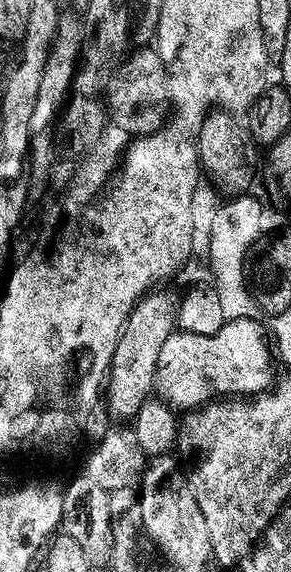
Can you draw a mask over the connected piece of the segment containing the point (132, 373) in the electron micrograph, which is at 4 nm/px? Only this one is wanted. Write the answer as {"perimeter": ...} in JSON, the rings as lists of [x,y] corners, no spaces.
{"perimeter":[[[162,290],[147,292],[130,313],[110,364],[108,407],[111,417],[118,422],[133,421],[142,403],[151,395],[156,366],[160,362],[160,350],[164,350],[164,342],[168,342],[168,338],[176,331],[179,297],[174,297],[170,292],[158,291]]]}

